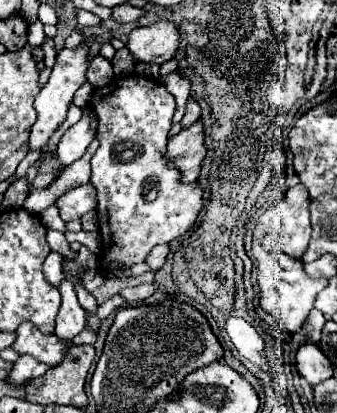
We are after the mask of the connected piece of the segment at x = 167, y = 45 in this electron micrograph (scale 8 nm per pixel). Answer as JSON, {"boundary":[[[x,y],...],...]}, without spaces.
{"boundary":[[[164,20],[144,28],[134,28],[128,34],[126,48],[138,62],[168,62],[178,50],[178,28]]]}

